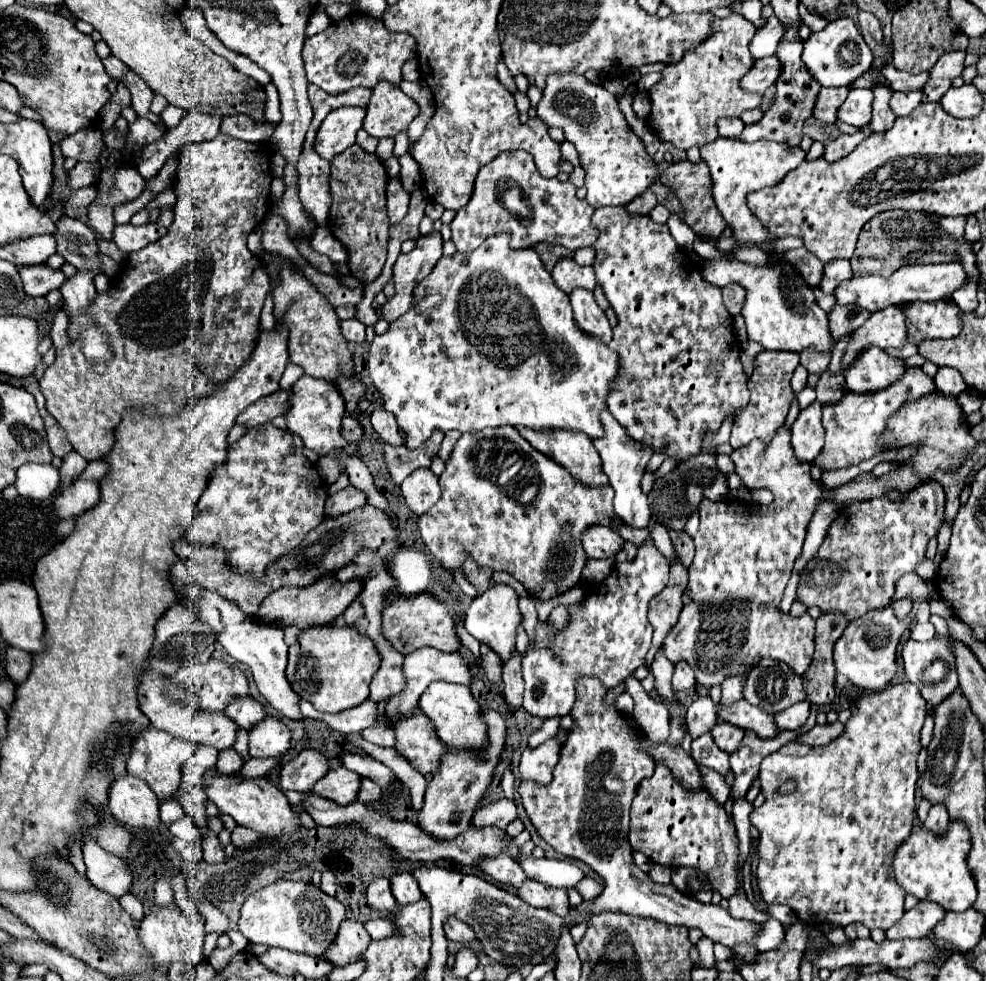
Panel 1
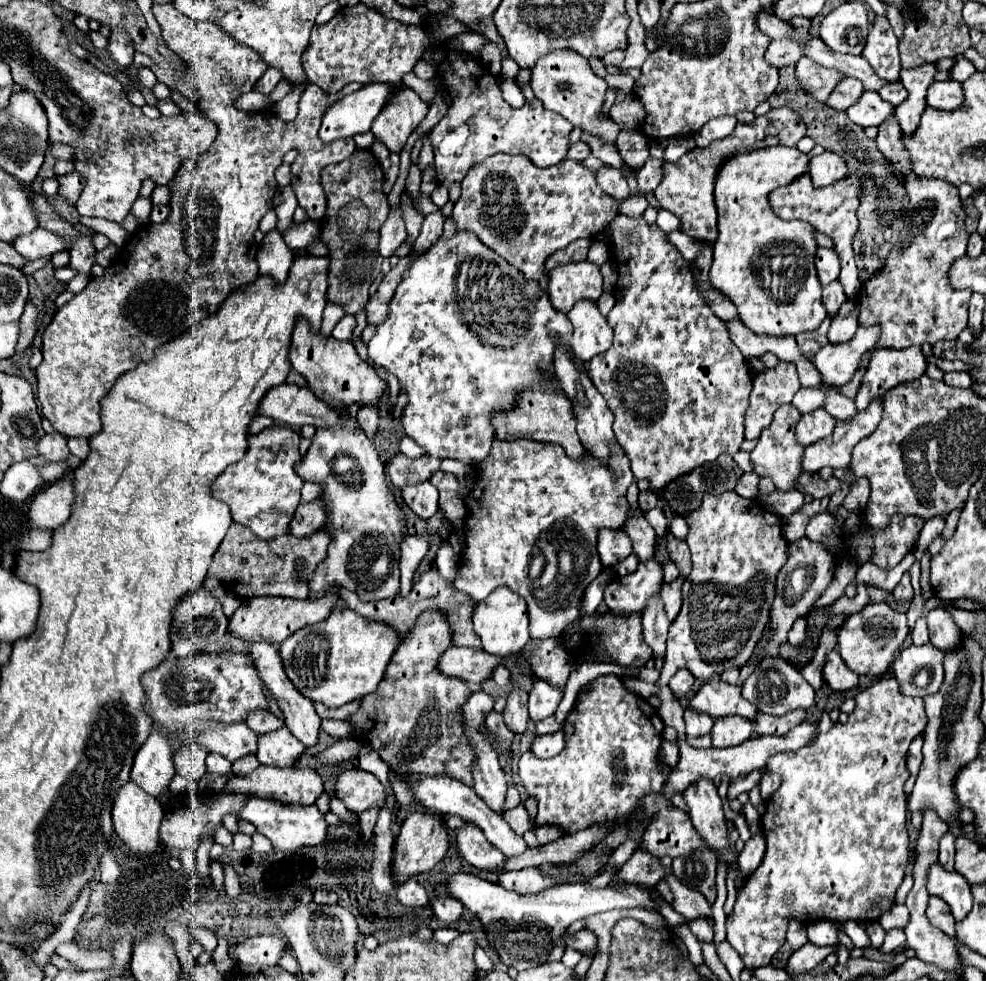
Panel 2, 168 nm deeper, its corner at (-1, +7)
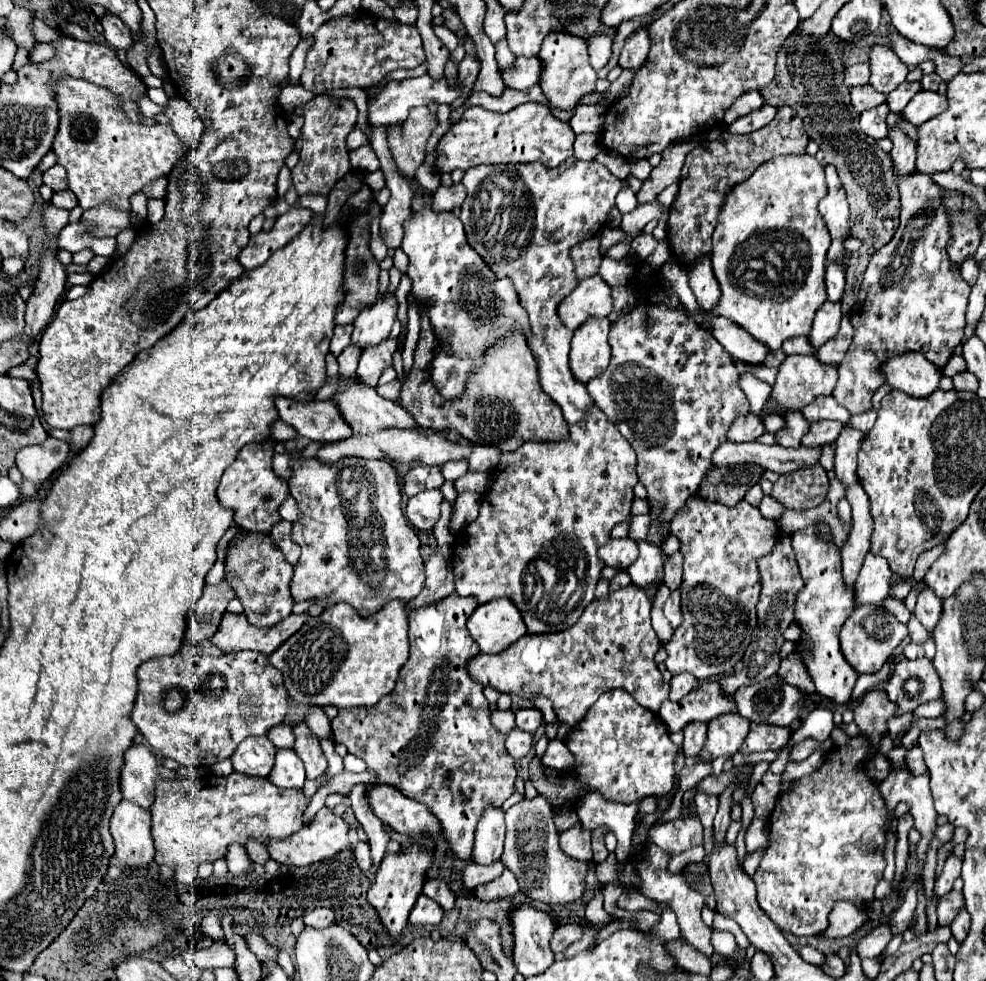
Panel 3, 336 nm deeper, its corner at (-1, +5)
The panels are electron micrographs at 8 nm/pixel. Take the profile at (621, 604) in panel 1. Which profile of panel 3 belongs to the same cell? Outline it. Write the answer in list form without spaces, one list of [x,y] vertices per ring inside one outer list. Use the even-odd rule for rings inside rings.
[[[535,708],[519,710],[519,712],[515,712],[515,716],[517,716],[517,728],[521,728],[529,734],[535,734],[537,728],[543,724],[543,714]]]

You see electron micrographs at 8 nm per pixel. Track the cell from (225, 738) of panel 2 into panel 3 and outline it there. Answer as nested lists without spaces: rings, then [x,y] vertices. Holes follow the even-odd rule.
[[[267,736],[261,738],[245,738],[241,746],[231,756],[233,768],[247,776],[267,776],[273,768],[277,748],[269,742]]]

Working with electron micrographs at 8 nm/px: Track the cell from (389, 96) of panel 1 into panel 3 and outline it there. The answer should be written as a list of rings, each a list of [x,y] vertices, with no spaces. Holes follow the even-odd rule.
[[[417,106],[409,112],[409,118],[401,126],[387,126],[389,148],[395,164],[407,176],[415,176],[415,170],[425,160],[425,146],[439,120],[429,112],[427,106]]]

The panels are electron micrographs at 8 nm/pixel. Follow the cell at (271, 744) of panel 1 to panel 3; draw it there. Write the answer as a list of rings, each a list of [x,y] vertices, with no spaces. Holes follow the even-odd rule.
[[[277,750],[275,766],[269,774],[269,780],[279,788],[301,790],[305,782],[305,768],[295,750]]]

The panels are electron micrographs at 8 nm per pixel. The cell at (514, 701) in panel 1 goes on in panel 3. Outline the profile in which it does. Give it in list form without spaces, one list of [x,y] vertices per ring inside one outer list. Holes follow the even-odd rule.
[[[515,728],[515,730],[507,736],[507,752],[509,752],[515,760],[525,758],[525,756],[531,752],[531,744],[533,744],[531,734],[525,734],[525,732],[519,730],[519,728]]]

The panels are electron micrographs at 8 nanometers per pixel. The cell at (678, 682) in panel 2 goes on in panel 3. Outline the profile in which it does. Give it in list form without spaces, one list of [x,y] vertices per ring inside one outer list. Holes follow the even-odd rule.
[[[679,674],[679,676],[673,676],[669,684],[671,684],[669,700],[673,700],[673,702],[681,700],[685,694],[689,694],[691,690],[697,688],[697,680],[693,678],[693,674]]]

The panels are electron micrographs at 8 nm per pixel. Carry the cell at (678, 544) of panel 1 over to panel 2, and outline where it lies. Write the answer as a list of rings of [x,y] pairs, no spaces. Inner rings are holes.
[[[669,534],[667,536],[667,550],[669,550],[671,560],[677,564],[679,572],[683,576],[689,576],[691,560],[689,560],[689,546],[685,544],[685,540],[683,538],[675,538],[673,534]]]

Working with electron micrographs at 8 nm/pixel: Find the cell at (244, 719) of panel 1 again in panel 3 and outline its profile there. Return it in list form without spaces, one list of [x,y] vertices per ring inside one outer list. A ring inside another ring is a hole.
[[[279,724],[279,726],[273,726],[267,734],[271,738],[271,742],[277,746],[277,748],[293,748],[295,744],[295,738],[293,738],[293,730],[289,724]]]

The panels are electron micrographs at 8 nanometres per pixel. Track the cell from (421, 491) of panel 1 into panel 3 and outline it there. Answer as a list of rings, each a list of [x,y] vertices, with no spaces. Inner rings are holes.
[[[425,490],[409,498],[405,516],[411,522],[411,526],[417,530],[433,530],[433,526],[441,516],[441,508],[439,508],[441,500],[443,500],[441,490]]]

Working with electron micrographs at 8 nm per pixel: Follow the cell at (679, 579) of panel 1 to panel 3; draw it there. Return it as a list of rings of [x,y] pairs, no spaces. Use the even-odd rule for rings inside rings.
[[[679,590],[671,592],[671,596],[669,596],[669,598],[667,598],[667,602],[665,602],[663,612],[665,612],[665,618],[669,620],[669,624],[671,624],[673,628],[681,626],[683,616],[681,616],[681,604],[679,604]]]

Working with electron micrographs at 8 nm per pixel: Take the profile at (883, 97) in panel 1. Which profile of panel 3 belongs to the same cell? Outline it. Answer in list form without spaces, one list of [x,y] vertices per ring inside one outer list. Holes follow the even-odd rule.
[[[911,174],[899,180],[901,194],[901,224],[889,244],[879,248],[869,262],[865,280],[859,290],[859,304],[851,312],[853,342],[839,366],[837,386],[833,388],[833,398],[845,406],[851,414],[861,414],[871,408],[871,398],[879,386],[885,384],[879,368],[893,356],[905,352],[921,352],[929,362],[943,368],[953,354],[953,348],[961,344],[965,328],[965,308],[969,286],[953,270],[945,246],[949,242],[949,216],[945,206],[941,206],[941,188],[931,182],[927,174]]]

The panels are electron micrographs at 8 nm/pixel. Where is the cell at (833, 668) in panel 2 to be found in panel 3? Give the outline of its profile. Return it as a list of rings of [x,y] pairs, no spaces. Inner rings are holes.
[[[807,526],[791,534],[791,546],[805,582],[805,588],[795,598],[793,622],[801,626],[801,640],[797,642],[795,652],[799,652],[817,692],[837,704],[847,704],[859,674],[849,666],[843,652],[839,650],[839,630],[853,612],[855,594],[853,588],[843,582],[839,548],[831,542],[825,542],[817,526]]]

